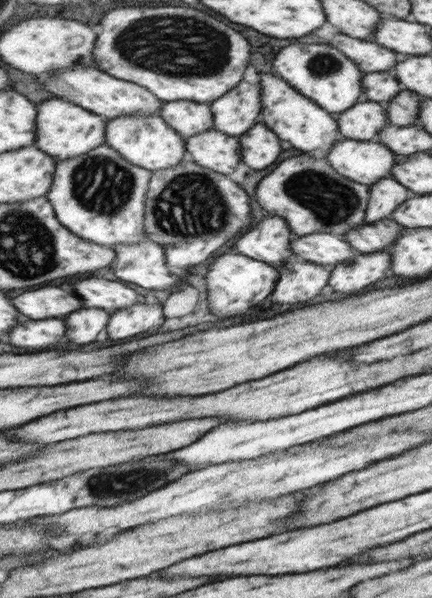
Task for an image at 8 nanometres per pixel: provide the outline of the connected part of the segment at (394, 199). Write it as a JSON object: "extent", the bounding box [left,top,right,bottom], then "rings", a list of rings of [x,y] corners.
{"extent":[366,177,411,223],"rings":[[[394,177],[381,178],[377,184],[372,184],[369,191],[370,201],[366,221],[370,223],[389,218],[411,195]]]}

